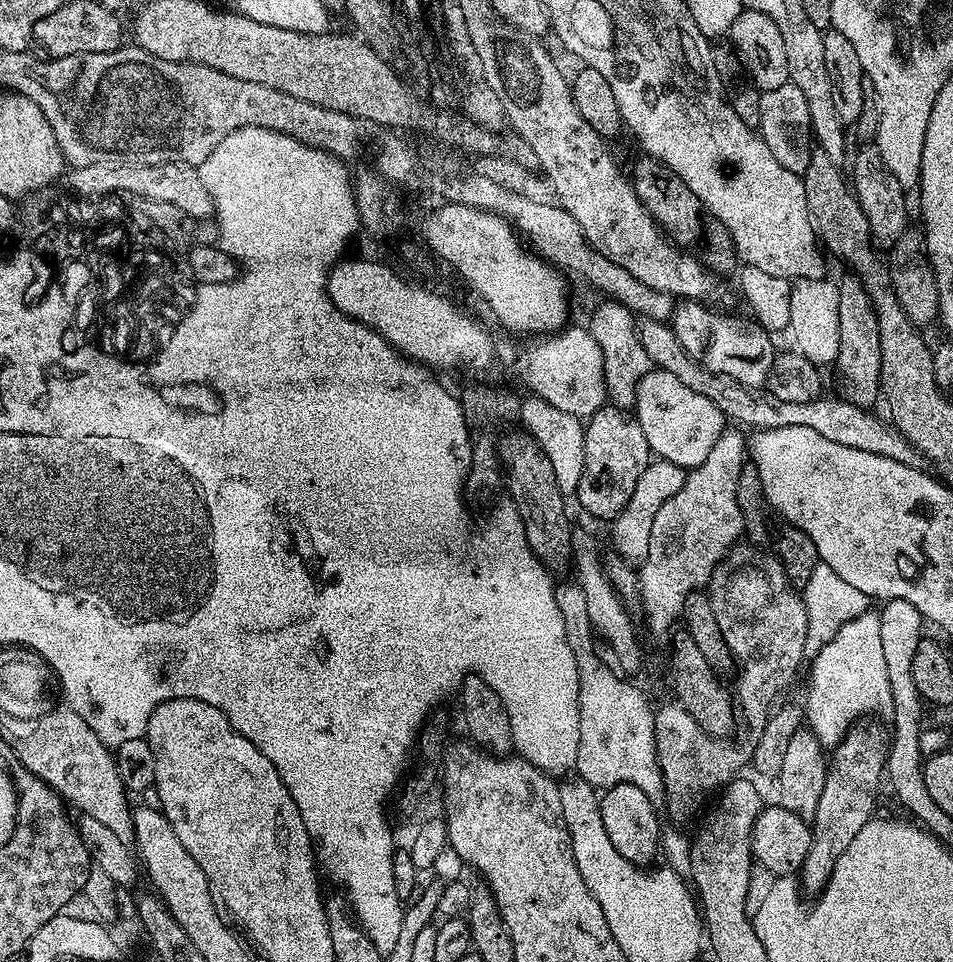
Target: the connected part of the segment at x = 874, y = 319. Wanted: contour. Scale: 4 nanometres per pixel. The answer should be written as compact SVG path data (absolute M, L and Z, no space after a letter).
M854 274L838 280L838 330L840 345L834 365L840 371L840 384L844 387L843 399L858 408L871 409L875 400L881 399L880 375L882 374L882 338L878 334L878 314L870 302L870 294Z

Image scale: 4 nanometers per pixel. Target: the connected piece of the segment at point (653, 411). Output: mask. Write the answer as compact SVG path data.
M659 370L647 372L640 379L636 387L634 419L642 426L642 434L646 434L653 453L685 470L697 468L726 431L726 417L710 398L690 390L690 386L674 378L674 374Z

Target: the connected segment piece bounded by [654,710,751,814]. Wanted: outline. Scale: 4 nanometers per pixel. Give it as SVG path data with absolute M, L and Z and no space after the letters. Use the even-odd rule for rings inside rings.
M683 710L676 712L655 713L655 748L657 752L657 762L659 763L660 773L663 776L664 784L664 802L667 802L669 808L676 814L688 813L696 802L708 792L721 789L732 779L737 779L745 768L751 763L751 755L746 751L742 752L736 745L731 744L731 739L716 739L708 733L703 732L698 724Z

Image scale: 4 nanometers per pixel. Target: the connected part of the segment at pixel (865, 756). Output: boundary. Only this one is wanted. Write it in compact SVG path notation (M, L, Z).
M857 723L848 729L828 760L828 773L826 774L826 782L822 786L822 798L818 798L818 810L814 817L814 823L811 825L812 845L806 854L806 862L798 873L799 887L807 895L809 892L812 898L819 897L824 887L830 882L830 874L836 865L836 857L842 854L842 850L846 850L846 846L850 846L850 842L854 842L858 830L862 830L862 826L866 826L874 816L872 807L875 806L876 800L872 797L872 791L879 786L880 780L882 784L890 740L885 731L883 734L876 725L864 723Z

